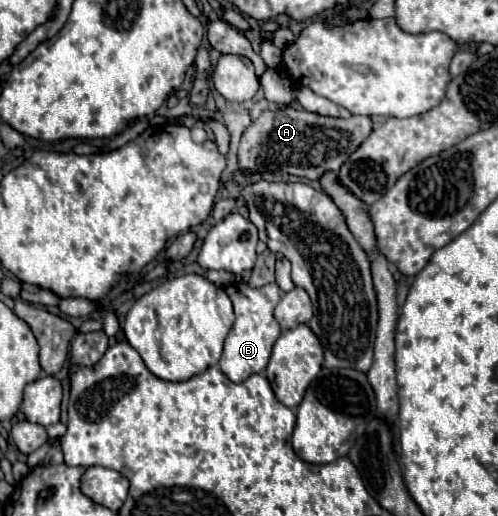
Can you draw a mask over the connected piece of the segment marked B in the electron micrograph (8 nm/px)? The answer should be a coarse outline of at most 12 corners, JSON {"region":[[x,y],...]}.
{"region":[[277,284],[225,290],[235,322],[219,368],[231,382],[265,370],[281,334]]}

